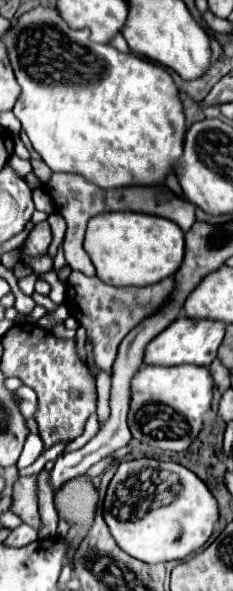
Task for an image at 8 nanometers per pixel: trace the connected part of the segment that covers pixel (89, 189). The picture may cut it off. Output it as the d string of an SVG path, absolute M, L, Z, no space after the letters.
M53 173L51 179L45 183L47 193L53 197L57 211L63 215L67 221L67 235L63 241L63 251L67 265L73 269L81 269L85 275L93 275L95 267L89 259L89 255L83 251L83 237L85 237L85 227L91 217L105 213L105 211L137 211L137 213L147 213L147 215L157 215L171 219L177 223L185 233L193 227L197 221L195 217L195 205L185 201L183 197L175 195L167 185L135 185L135 187L119 187L119 189L101 189L93 183L89 183L85 177L75 175L75 173Z

